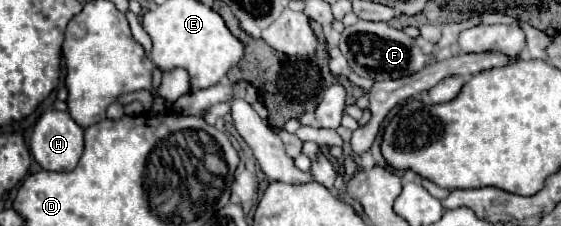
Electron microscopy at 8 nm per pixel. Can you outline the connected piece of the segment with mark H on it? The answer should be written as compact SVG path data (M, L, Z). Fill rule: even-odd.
M47 110L45 114L41 114L41 118L35 124L29 148L31 148L37 164L43 170L71 172L71 170L75 170L75 166L83 154L83 128L69 116L69 112Z

